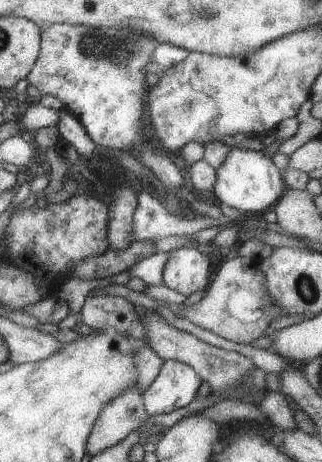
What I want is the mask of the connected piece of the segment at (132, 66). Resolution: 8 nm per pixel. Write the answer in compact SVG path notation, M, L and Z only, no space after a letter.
M56 23L43 30L39 57L26 79L31 85L37 87L42 95L51 94L58 98L64 108L83 124L95 145L130 151L143 165L149 165L156 178L165 185L167 190L163 190L163 196L161 196L162 206L170 214L188 217L187 213L190 208L185 201L181 201L176 192L185 184L178 165L172 162L167 153L157 148L155 143L151 144L149 139L145 139L141 130L144 128L143 120L146 118L144 104L148 88L146 74L143 74L142 69L150 62L151 55L158 45L159 43L155 43L155 40L146 36L146 33L132 32L128 29L95 29L82 25Z

